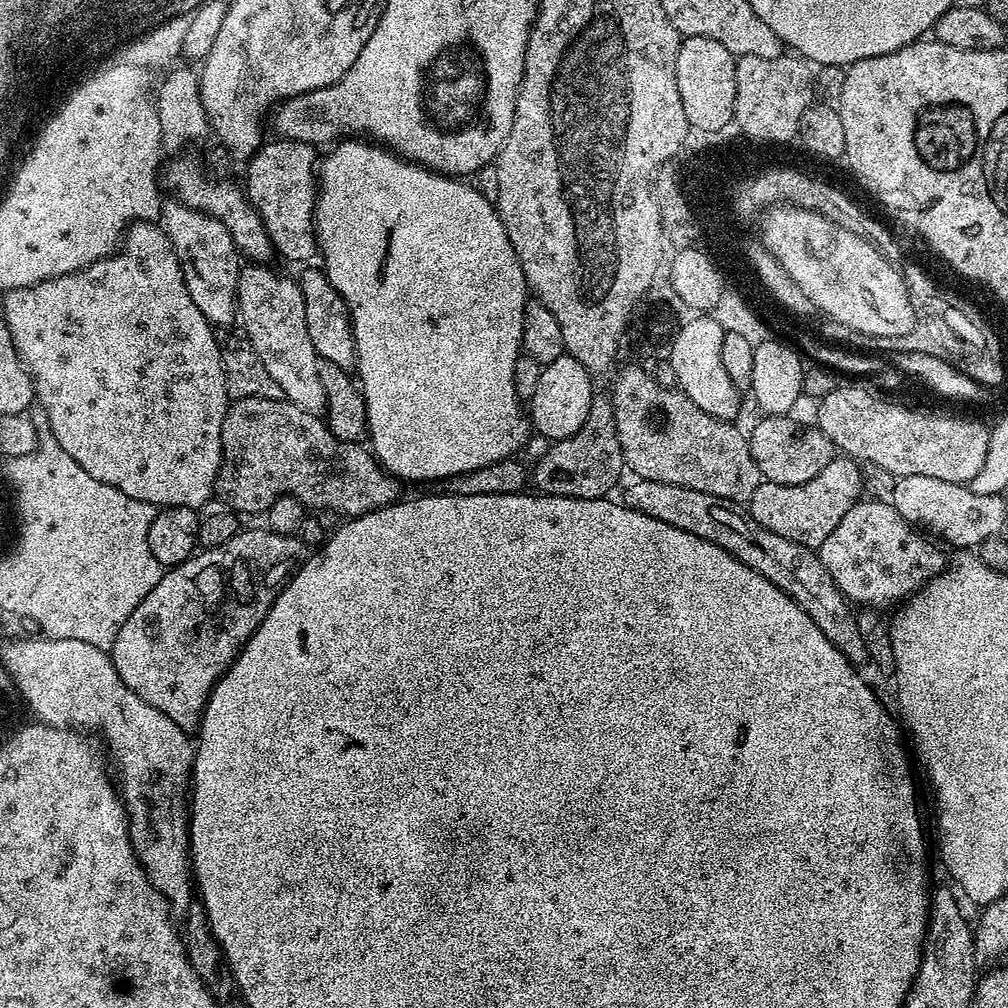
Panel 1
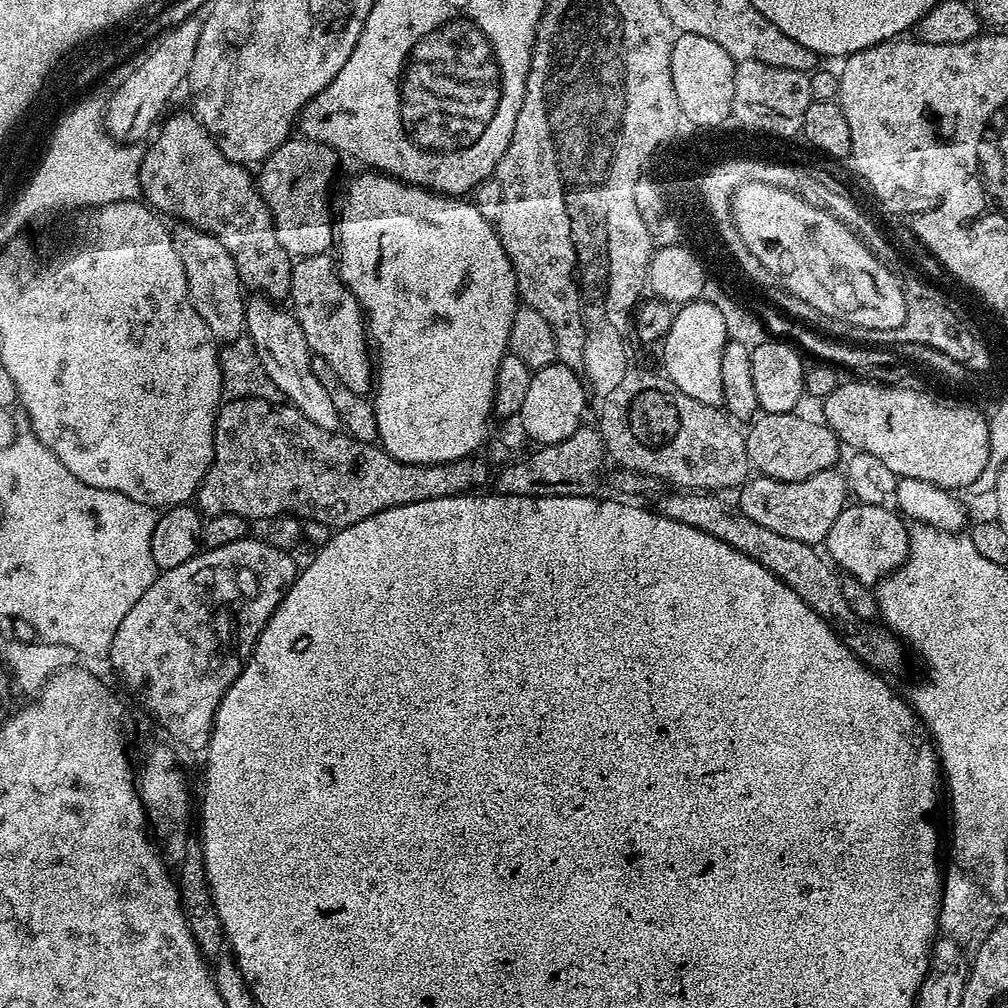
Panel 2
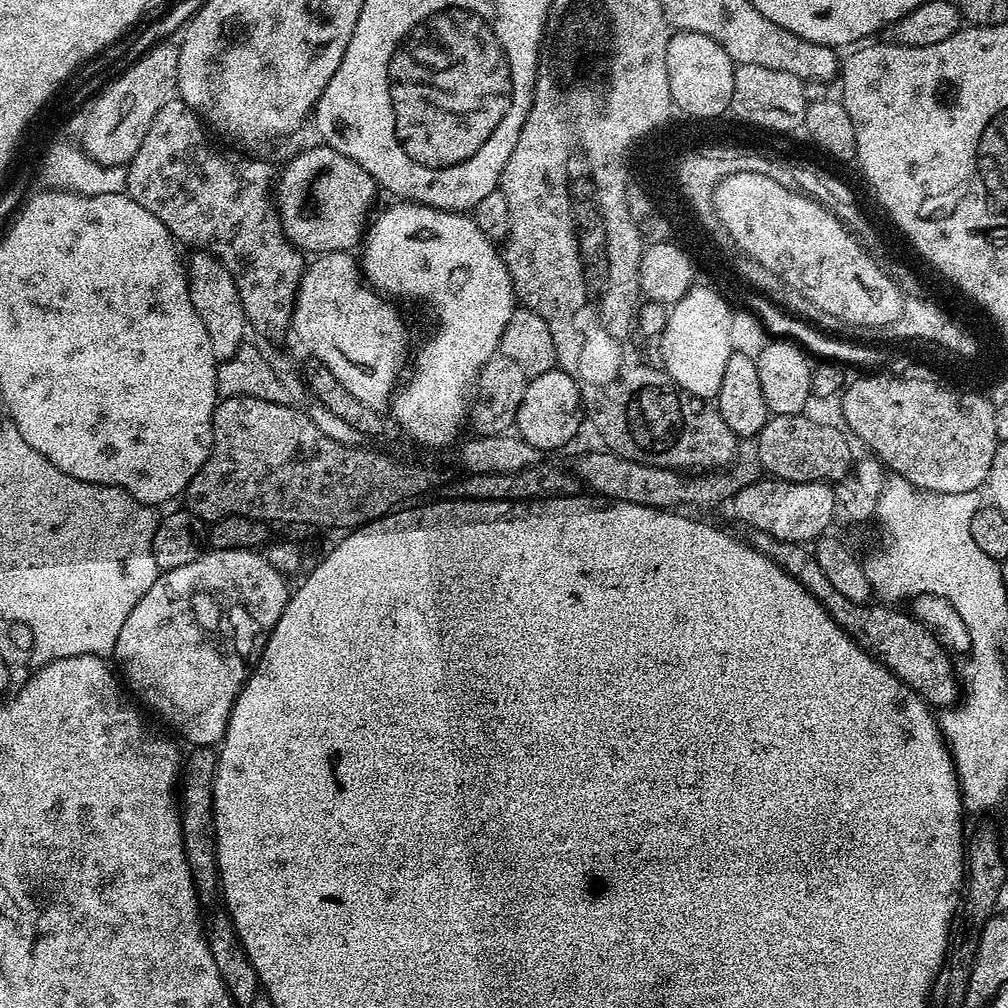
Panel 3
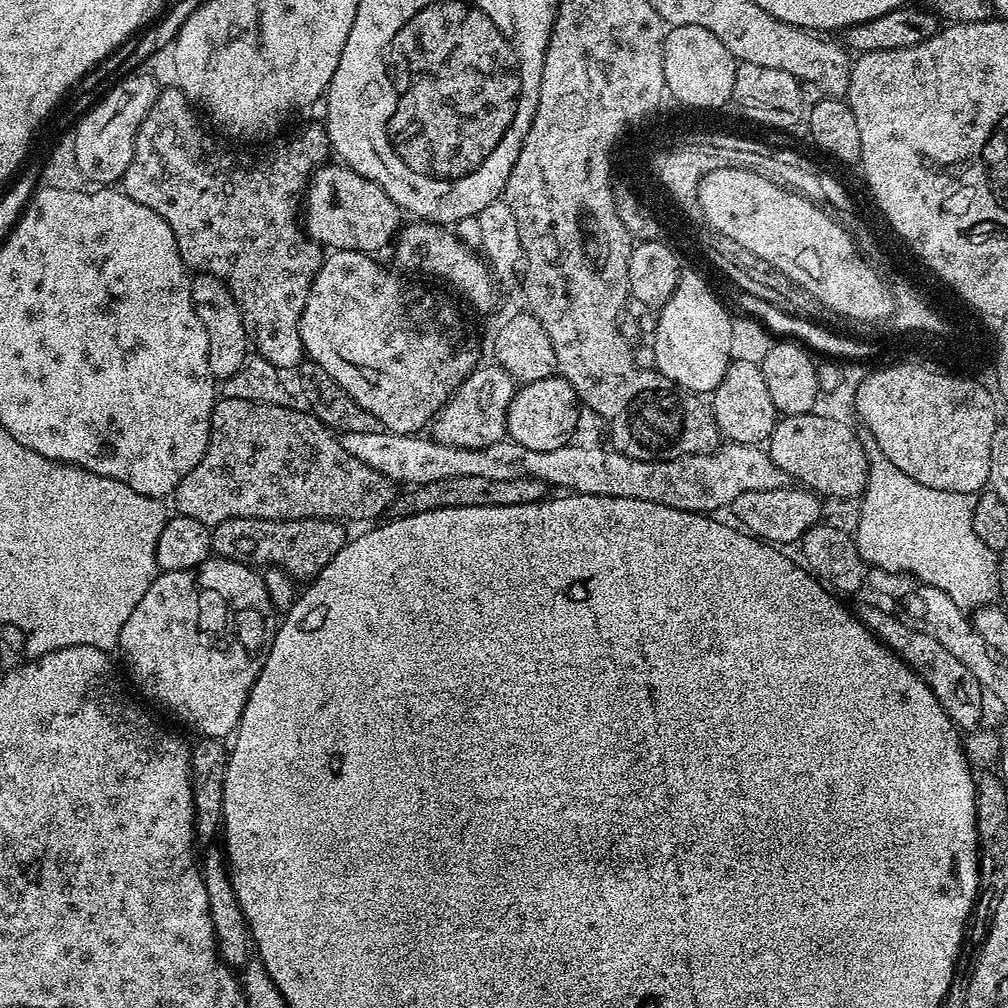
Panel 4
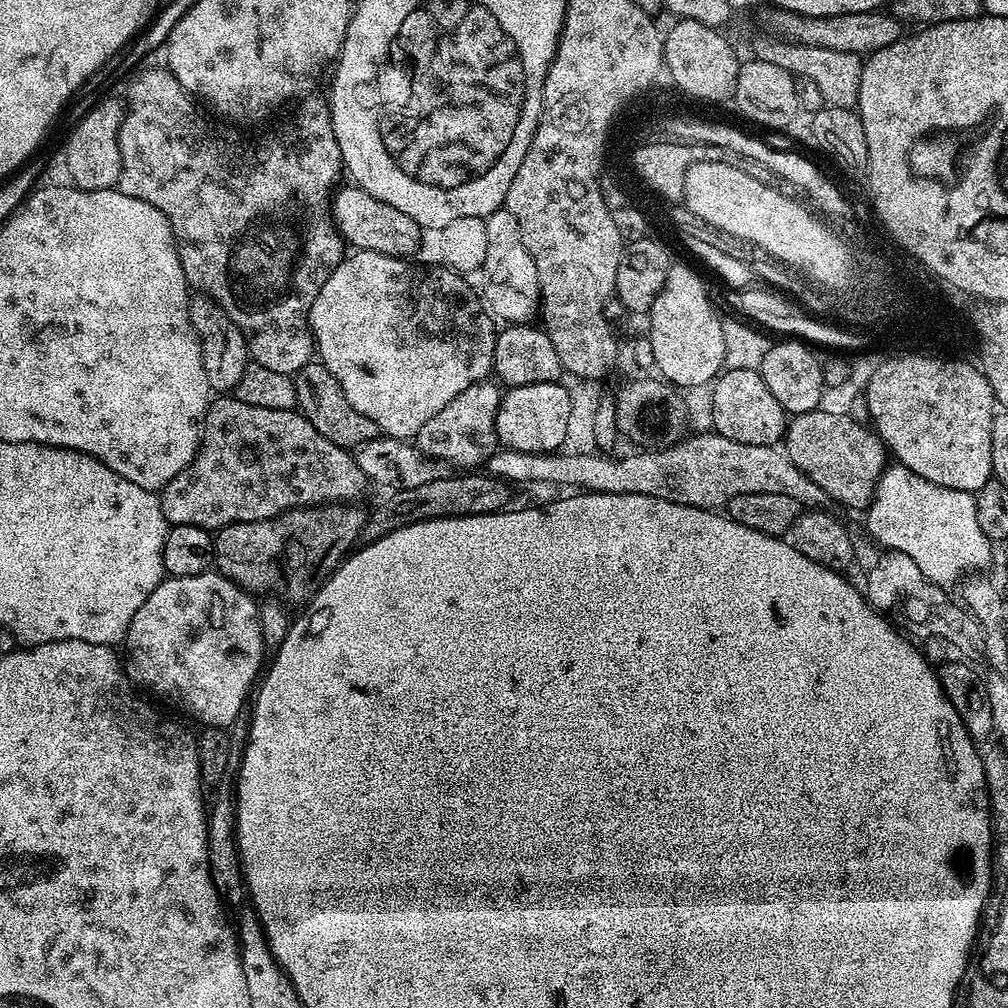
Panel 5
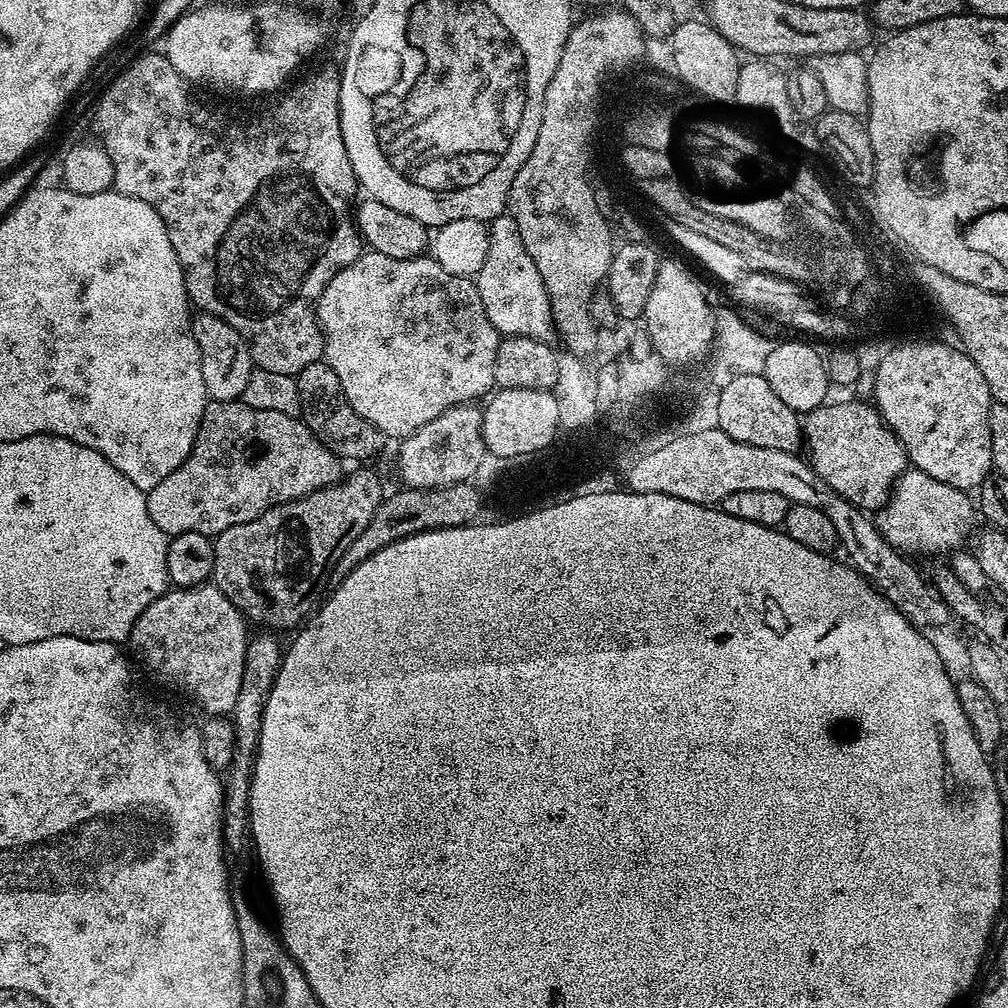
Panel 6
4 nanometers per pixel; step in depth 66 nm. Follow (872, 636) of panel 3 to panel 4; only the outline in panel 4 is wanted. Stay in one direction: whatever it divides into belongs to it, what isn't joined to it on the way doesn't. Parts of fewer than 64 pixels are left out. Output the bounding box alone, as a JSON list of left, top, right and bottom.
[858,602,986,730]

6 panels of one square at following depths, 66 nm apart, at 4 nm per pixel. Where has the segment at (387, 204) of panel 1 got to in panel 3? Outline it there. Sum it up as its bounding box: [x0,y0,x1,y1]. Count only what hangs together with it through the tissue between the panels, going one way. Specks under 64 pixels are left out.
[358,203,518,448]

